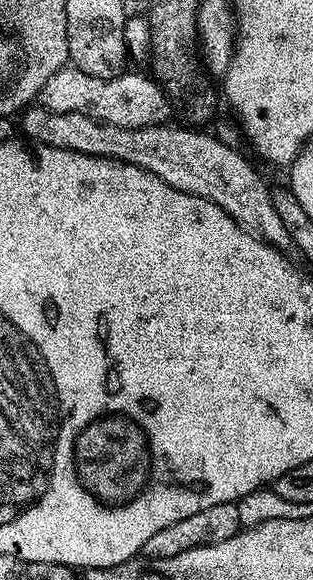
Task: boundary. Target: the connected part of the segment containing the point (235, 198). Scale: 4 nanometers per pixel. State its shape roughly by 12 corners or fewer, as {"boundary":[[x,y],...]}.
{"boundary":[[42,105],[40,147],[137,165],[213,201],[251,235],[293,244],[272,188],[239,151],[187,127],[109,125]]}

